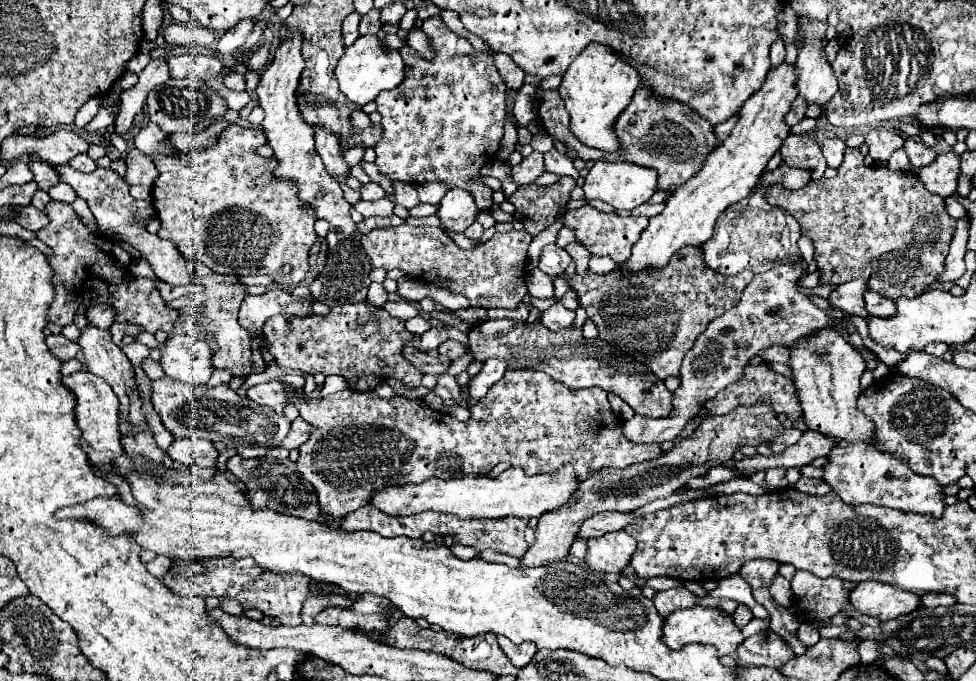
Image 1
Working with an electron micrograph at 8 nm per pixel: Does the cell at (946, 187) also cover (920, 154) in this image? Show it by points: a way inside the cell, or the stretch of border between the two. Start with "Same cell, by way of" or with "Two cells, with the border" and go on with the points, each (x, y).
Two cells, with the border (914, 169), (919, 169), (923, 166), (928, 166), (929, 164), (931, 164), (933, 160), (935, 160), (935, 158), (938, 155)

